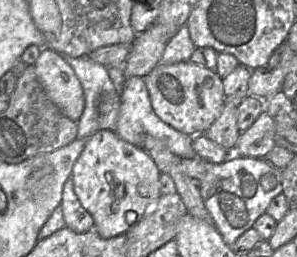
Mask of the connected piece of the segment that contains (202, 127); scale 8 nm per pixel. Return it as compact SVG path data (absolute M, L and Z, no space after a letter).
M190 60L175 64L158 64L143 78L156 115L184 134L204 134L219 118L225 106L222 77L216 71Z

